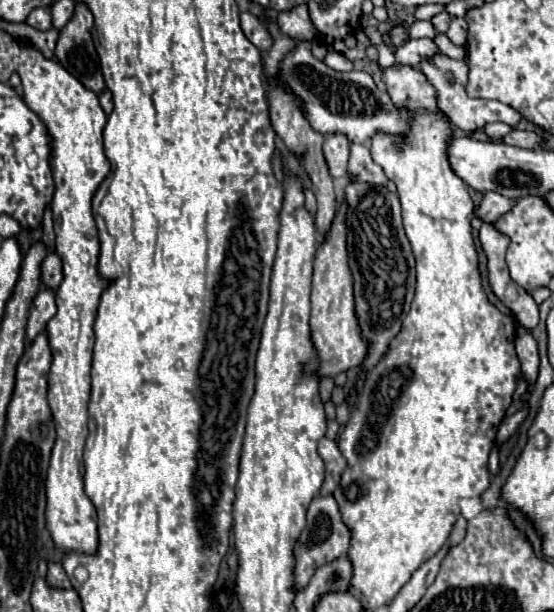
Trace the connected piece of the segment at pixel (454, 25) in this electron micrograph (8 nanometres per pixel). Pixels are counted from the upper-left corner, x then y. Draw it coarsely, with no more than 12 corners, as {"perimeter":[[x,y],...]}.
{"perimeter":[[453,17],[447,37],[463,47],[467,39],[465,19]]}

